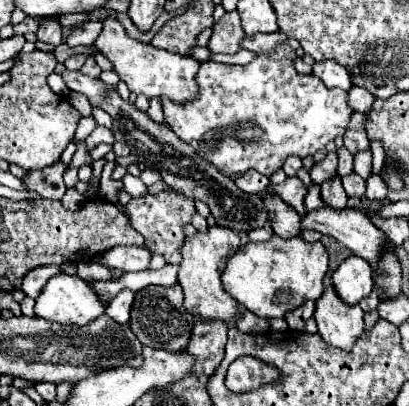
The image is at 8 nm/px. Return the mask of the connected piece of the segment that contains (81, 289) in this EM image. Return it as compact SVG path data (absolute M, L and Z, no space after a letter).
M56 274L54 278L48 280L48 284L42 288L42 294L38 294L36 304L34 304L34 314L38 318L66 324L66 326L86 326L94 318L102 316L106 310L106 302L102 302L90 284L78 276L68 276L68 274Z

